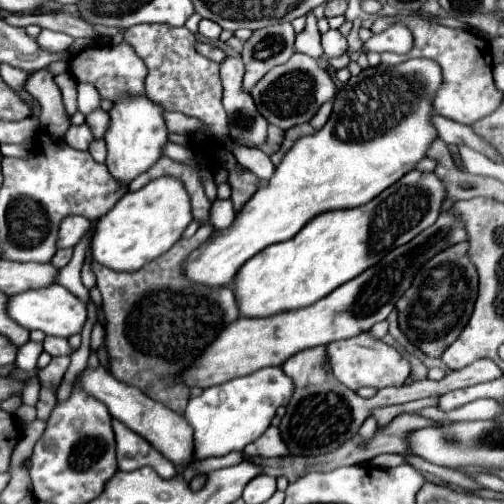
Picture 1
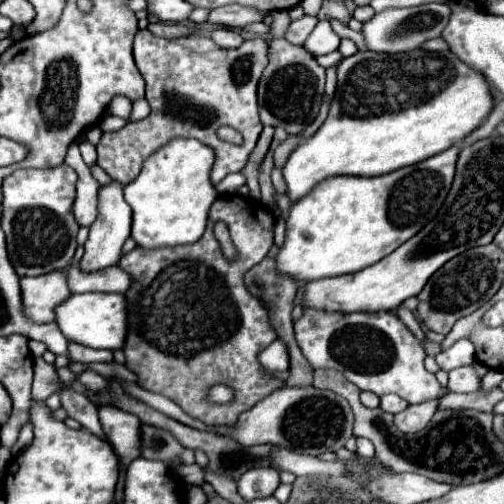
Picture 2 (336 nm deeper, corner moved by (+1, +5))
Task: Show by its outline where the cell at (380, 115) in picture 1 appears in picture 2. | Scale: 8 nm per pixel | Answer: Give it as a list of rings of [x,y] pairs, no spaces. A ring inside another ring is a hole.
[[[367,50],[343,58],[337,66],[337,90],[331,100],[327,120],[311,138],[301,142],[293,150],[283,168],[287,198],[291,200],[291,204],[295,204],[303,196],[307,196],[319,182],[331,176],[383,176],[397,168],[413,166],[455,146],[491,112],[493,96],[489,88],[491,86],[487,84],[485,76],[461,62],[451,50],[411,50],[399,54]]]

